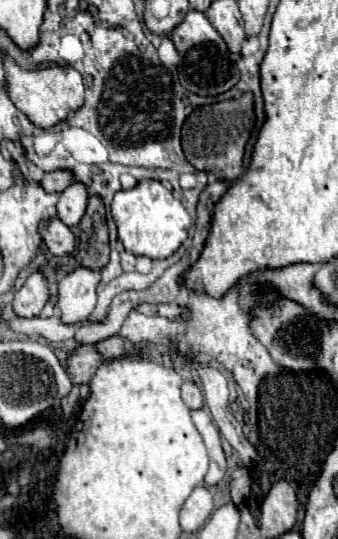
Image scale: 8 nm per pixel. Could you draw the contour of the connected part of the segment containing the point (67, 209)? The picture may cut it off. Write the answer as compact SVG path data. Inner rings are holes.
M71 183L61 195L59 195L59 203L57 203L57 217L69 225L75 227L87 207L87 191L81 183Z

